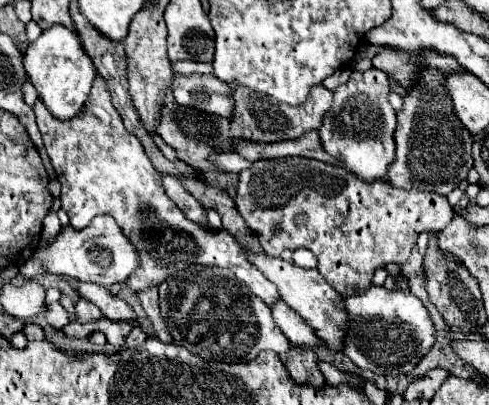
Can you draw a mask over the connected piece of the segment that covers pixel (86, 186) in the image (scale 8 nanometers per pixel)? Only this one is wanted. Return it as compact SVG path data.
M101 75L95 77L87 103L71 121L51 117L43 103L35 103L33 111L37 115L47 155L55 167L59 183L63 185L61 203L69 215L69 223L75 229L83 229L93 217L111 215L123 233L135 243L141 267L129 277L131 291L139 293L151 285L159 285L183 267L204 265L235 271L237 279L269 307L275 305L275 299L281 299L277 287L245 259L243 247L227 231L203 231L197 223L187 221L181 209L169 201L159 171L151 165L139 139L125 129L121 115L111 105L107 81Z

